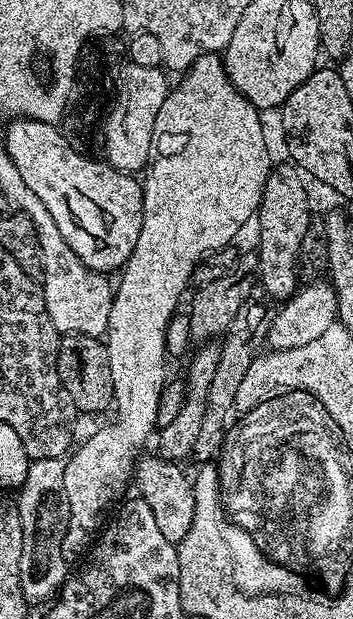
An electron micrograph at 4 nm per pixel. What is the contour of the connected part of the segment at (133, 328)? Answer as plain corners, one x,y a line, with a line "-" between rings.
220,55
201,56
178,80
181,81
170,87
155,118
153,154
143,172
145,180
141,193
139,242
135,242
131,258
120,269
121,281
115,284
109,329
103,337
105,349
111,358
117,421
96,429
101,436
101,500
109,500
109,488
130,483
135,472
135,461
142,451
140,448
149,435
154,435
159,398
167,383
165,335
169,321
178,315
177,303
185,287
189,280
191,284
206,257
228,249
229,243
240,234
241,227
256,217
263,186
271,171
269,144
265,141
265,128
261,125
262,113
229,80
224,59

